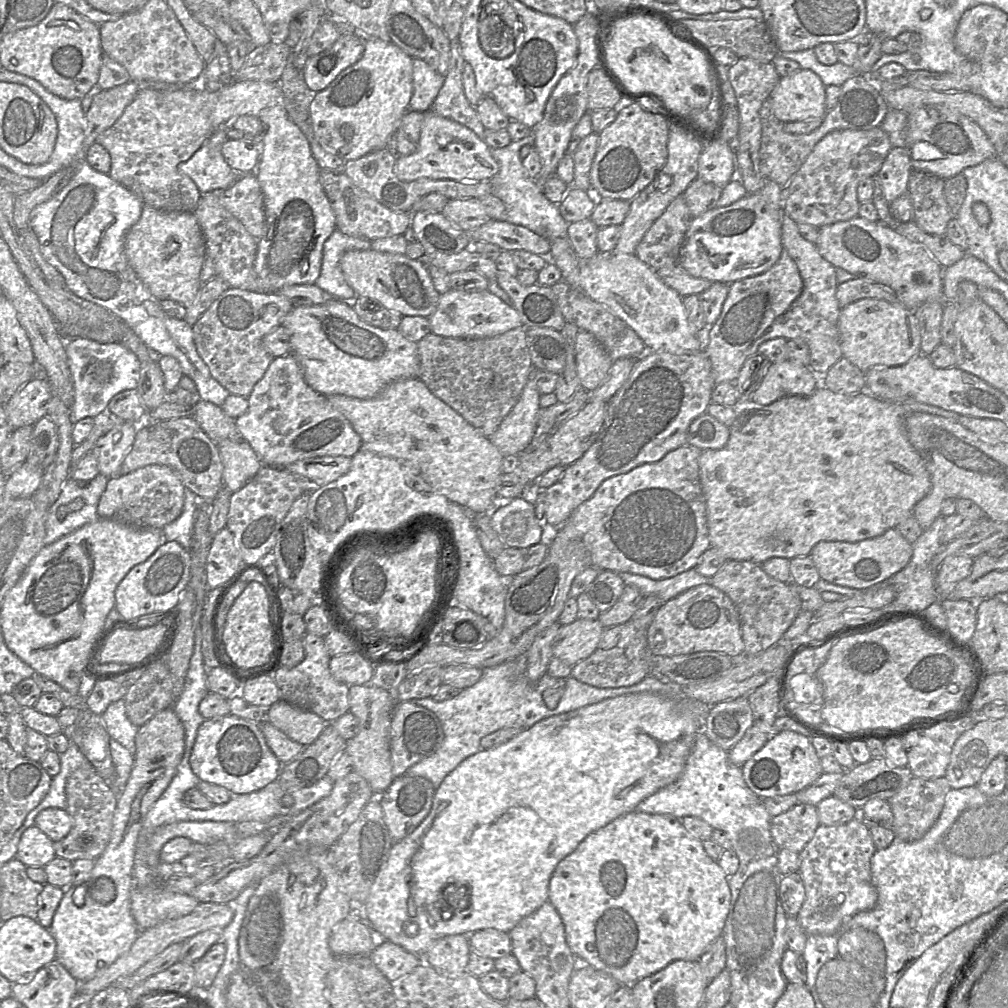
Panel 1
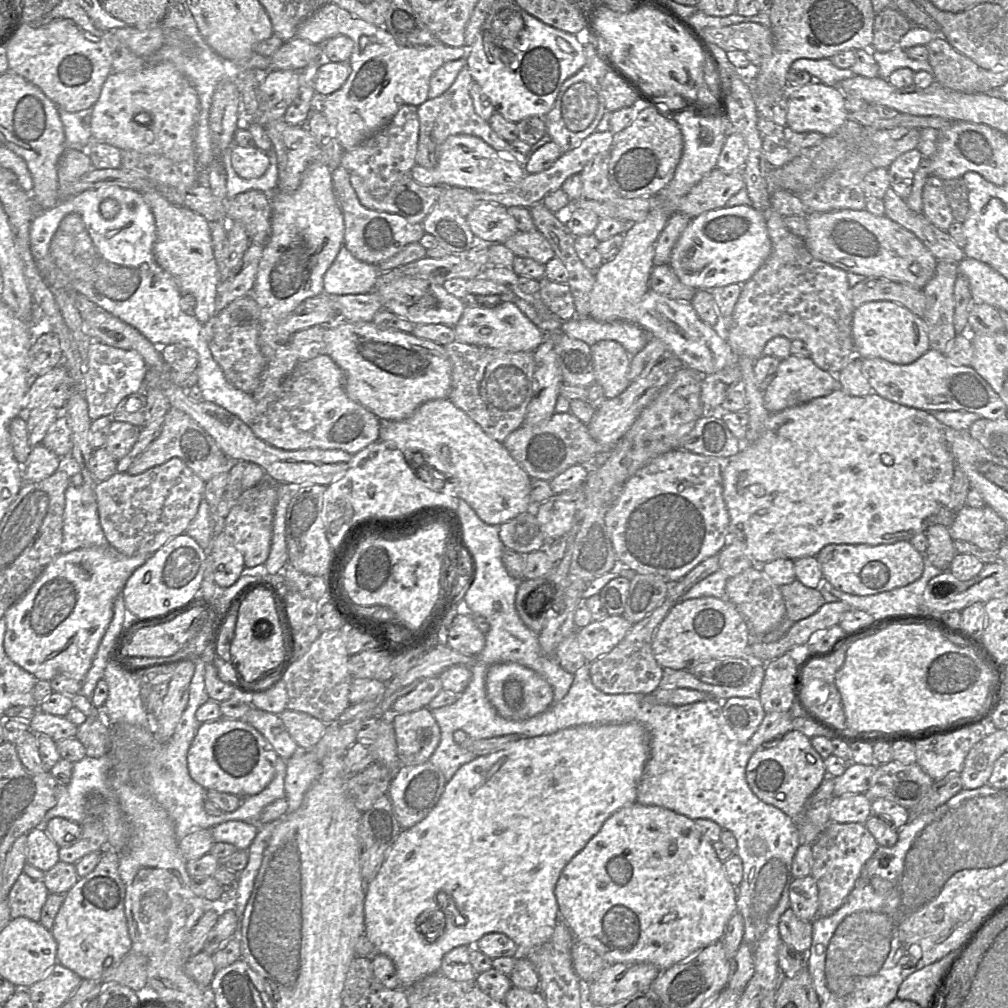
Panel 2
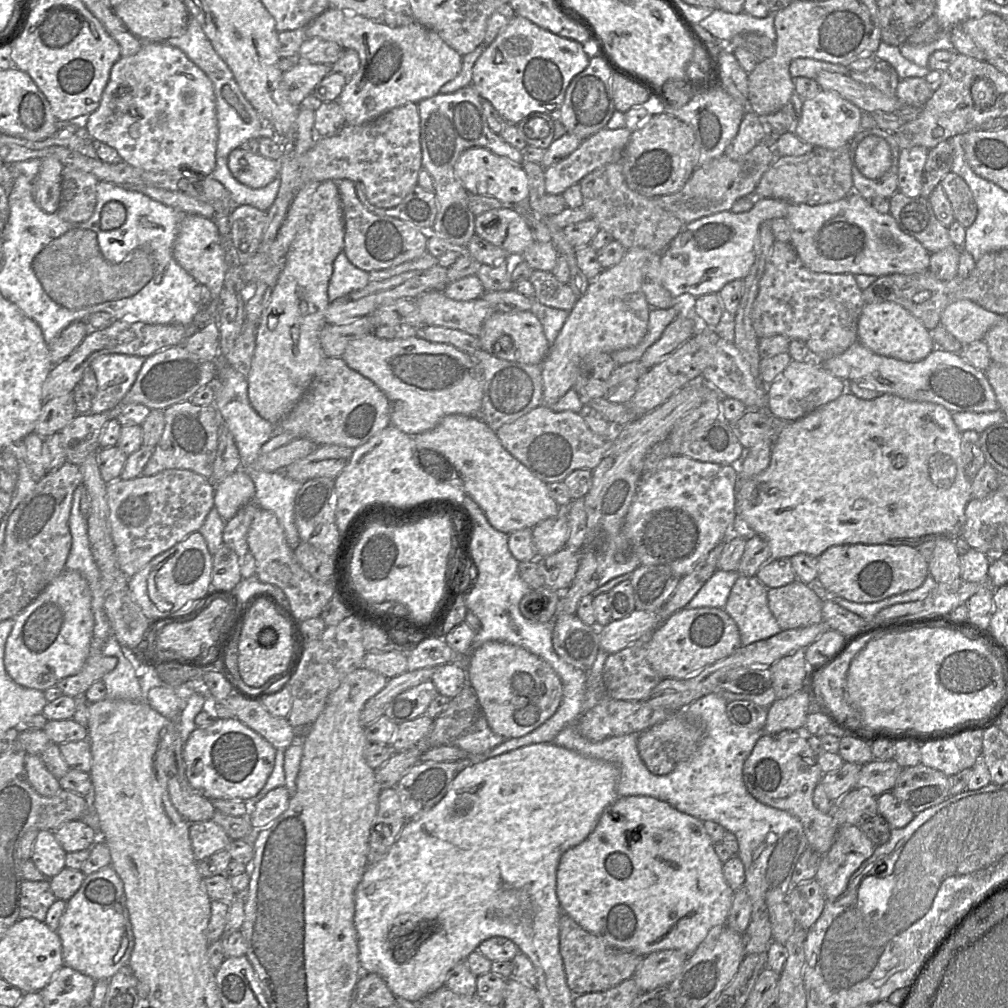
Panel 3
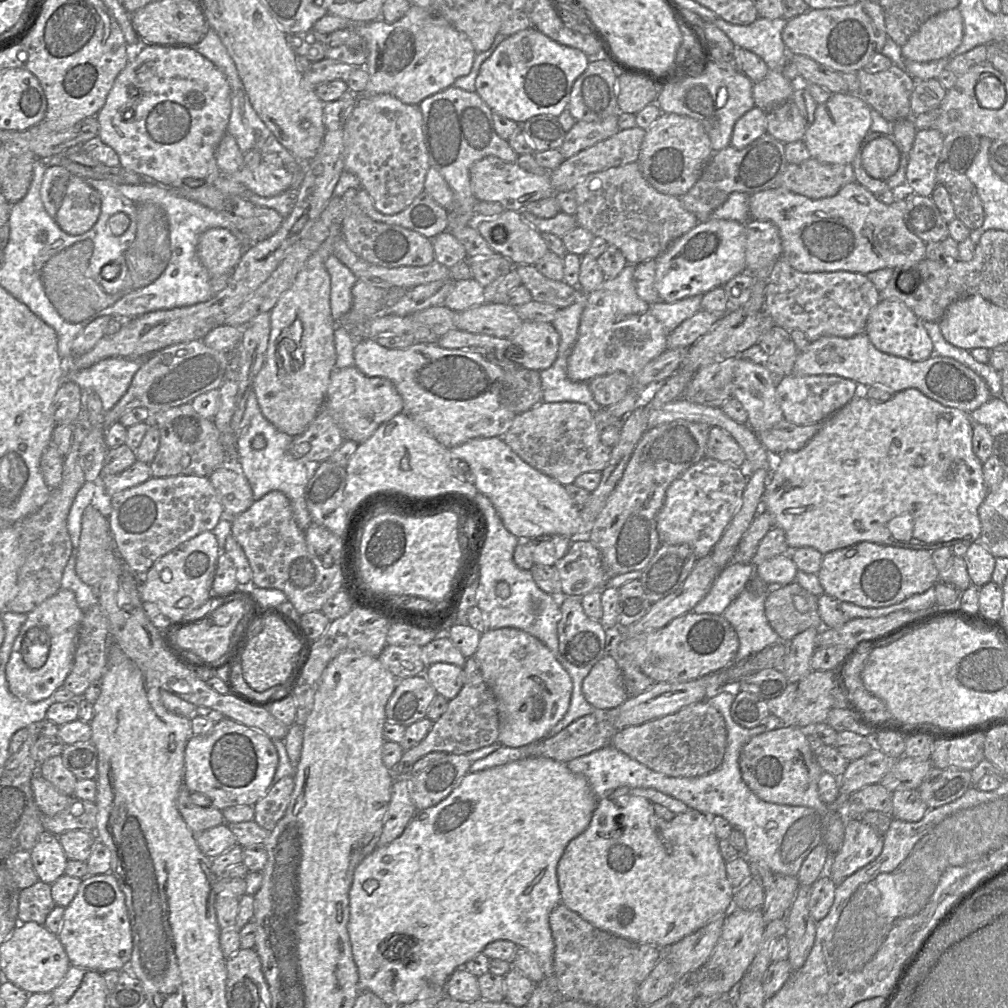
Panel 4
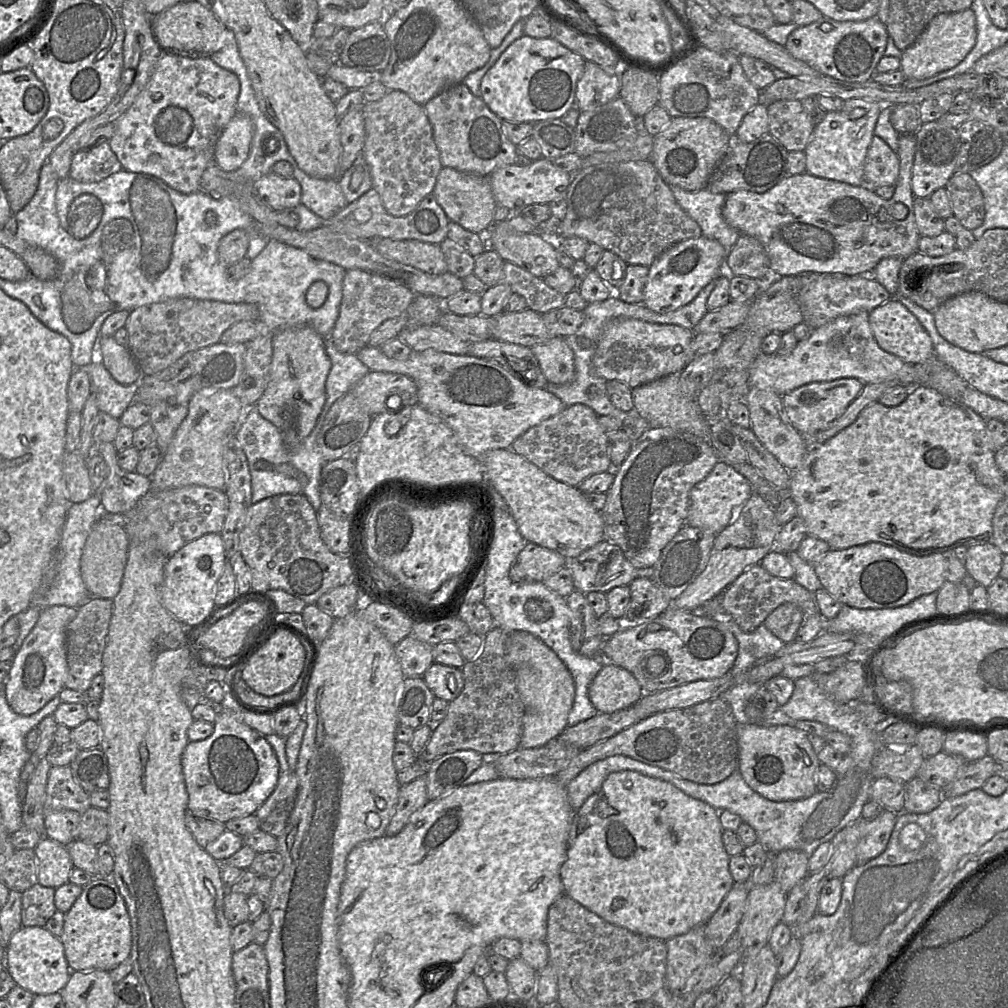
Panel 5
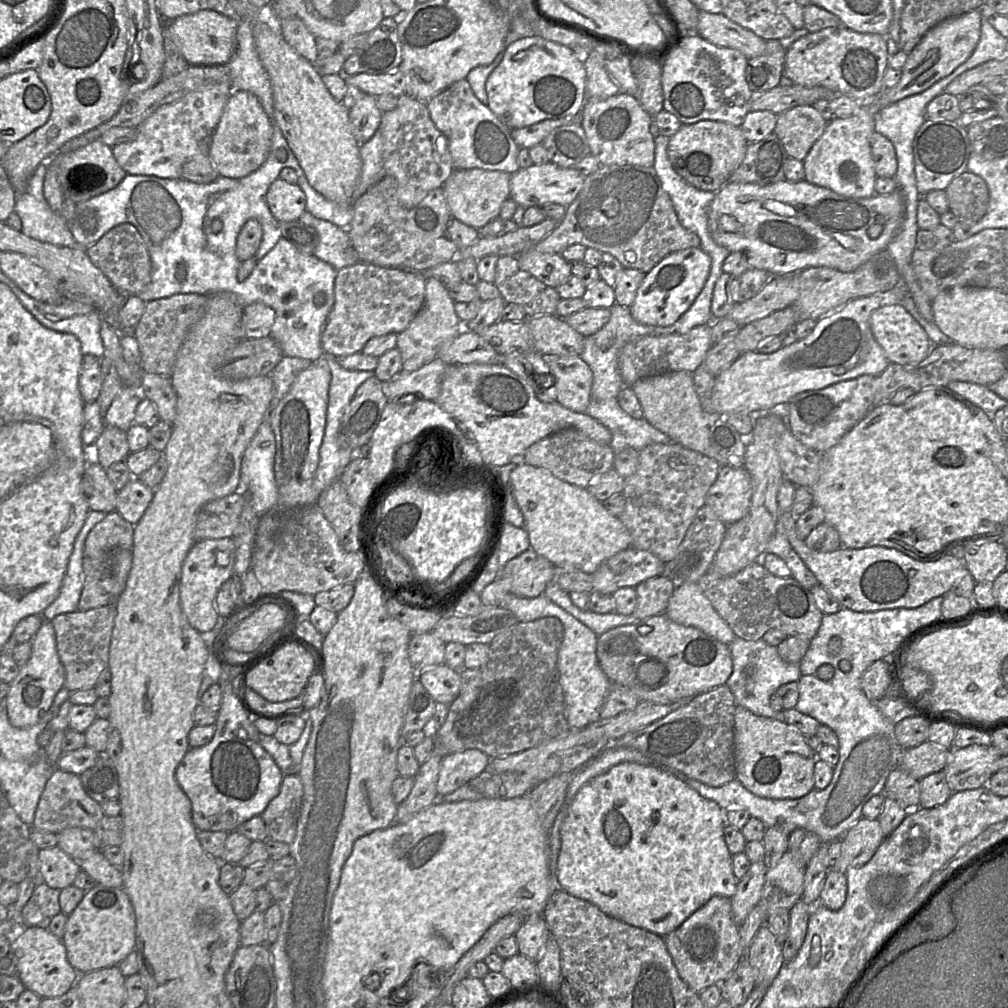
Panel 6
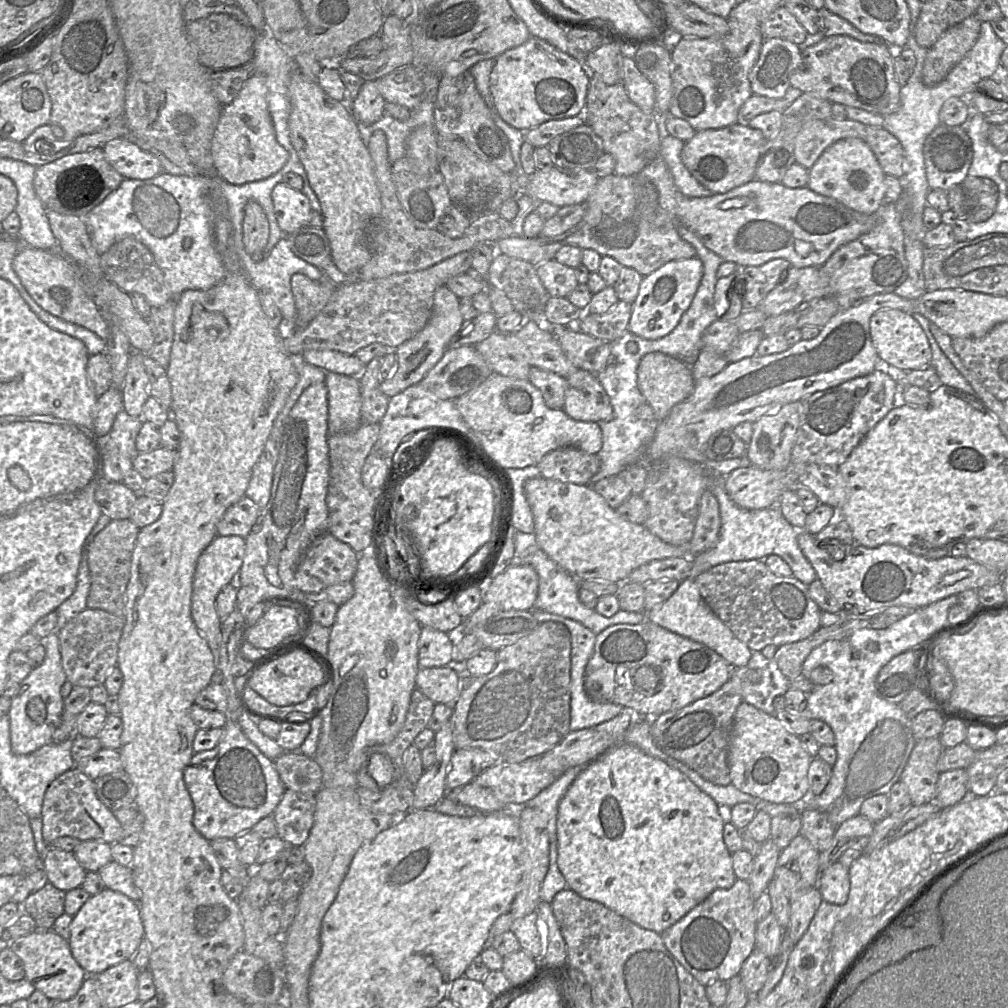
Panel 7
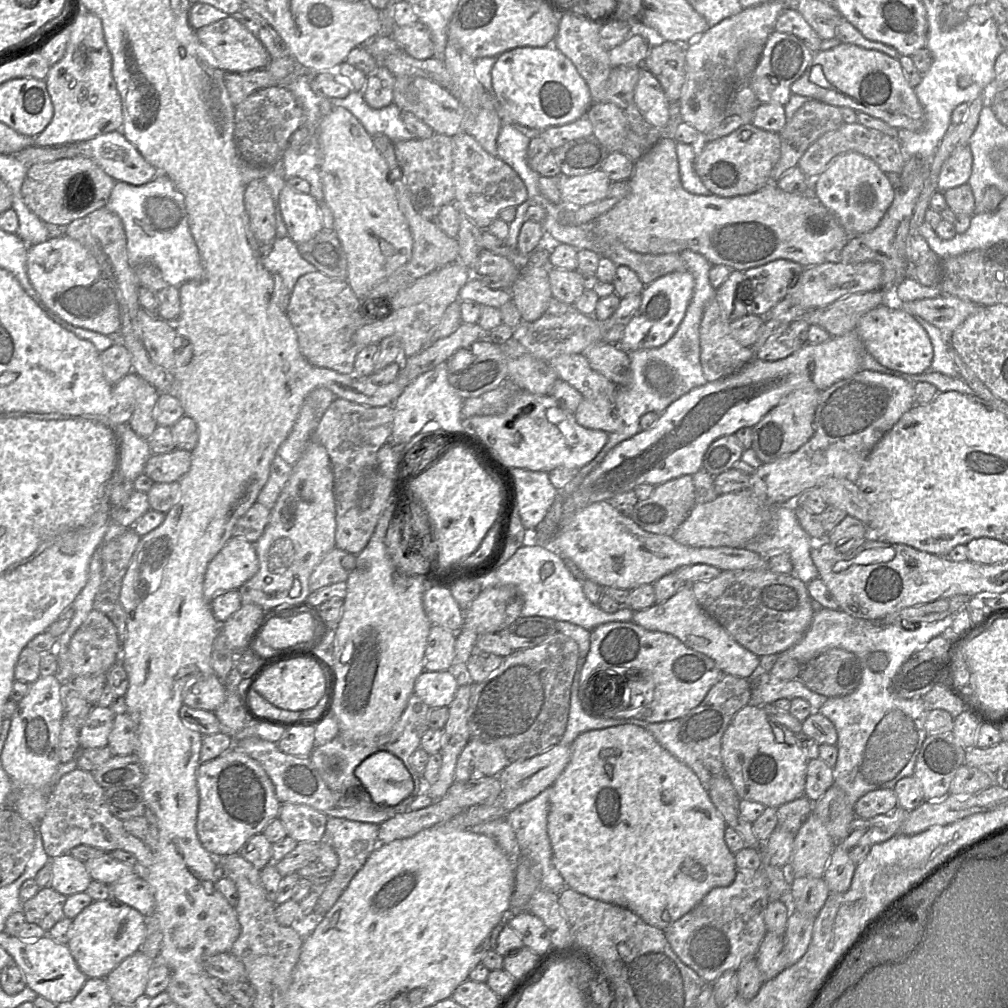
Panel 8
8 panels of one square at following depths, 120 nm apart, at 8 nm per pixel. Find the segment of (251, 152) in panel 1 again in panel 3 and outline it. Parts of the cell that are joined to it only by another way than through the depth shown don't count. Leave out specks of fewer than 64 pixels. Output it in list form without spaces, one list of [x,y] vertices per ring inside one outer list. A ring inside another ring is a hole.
[[[240,147],[233,149],[227,159],[233,177],[250,188],[262,188],[274,181],[280,172],[280,161],[259,153],[249,153]]]

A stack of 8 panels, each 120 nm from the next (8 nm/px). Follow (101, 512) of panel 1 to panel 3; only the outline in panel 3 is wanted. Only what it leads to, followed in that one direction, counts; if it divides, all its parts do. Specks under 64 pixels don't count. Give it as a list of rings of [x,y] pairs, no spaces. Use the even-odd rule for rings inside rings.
[[[166,469],[153,476],[140,475],[134,479],[117,479],[108,483],[107,503],[111,536],[118,565],[128,577],[132,577],[154,557],[200,529],[214,507],[214,484],[211,480],[190,470]]]

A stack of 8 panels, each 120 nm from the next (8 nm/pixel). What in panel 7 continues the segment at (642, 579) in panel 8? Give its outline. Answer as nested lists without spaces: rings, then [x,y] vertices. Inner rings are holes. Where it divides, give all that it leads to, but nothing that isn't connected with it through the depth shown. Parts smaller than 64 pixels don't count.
[[[539,476],[524,483],[524,493],[533,514],[536,545],[578,581],[605,580],[622,583],[633,570],[650,561],[665,558],[690,559],[696,556],[691,554],[689,542],[680,546],[665,543],[644,525],[625,520],[588,484],[564,483]]]

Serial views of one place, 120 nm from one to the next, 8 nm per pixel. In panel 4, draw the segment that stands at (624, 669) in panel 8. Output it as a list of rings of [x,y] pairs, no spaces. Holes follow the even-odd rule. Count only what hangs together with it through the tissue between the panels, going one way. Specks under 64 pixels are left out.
[[[690,611],[664,627],[634,637],[624,637],[618,655],[632,658],[656,682],[682,683],[701,678],[732,664],[739,648],[735,629],[721,615]]]

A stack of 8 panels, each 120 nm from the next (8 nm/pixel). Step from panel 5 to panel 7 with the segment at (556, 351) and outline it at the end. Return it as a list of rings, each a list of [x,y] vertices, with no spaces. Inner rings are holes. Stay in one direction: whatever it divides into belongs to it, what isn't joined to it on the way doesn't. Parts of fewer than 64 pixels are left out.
[[[577,369],[566,378],[563,412],[571,419],[583,422],[609,422],[614,419],[610,398],[596,375]]]

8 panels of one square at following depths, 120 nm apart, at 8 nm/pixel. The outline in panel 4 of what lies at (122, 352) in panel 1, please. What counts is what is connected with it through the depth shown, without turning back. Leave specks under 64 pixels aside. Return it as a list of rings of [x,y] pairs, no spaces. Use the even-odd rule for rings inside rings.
[[[109,357],[89,368],[70,370],[65,380],[72,380],[85,392],[96,393],[104,411],[111,409],[128,390],[141,363],[137,359]]]

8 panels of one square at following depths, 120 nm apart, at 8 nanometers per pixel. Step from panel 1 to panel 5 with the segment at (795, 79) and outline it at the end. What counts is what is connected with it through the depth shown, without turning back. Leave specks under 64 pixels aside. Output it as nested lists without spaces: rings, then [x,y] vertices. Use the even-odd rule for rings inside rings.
[[[851,98],[851,99],[847,99],[844,101],[844,106],[842,107],[842,109],[840,111],[828,111],[826,113],[824,119],[819,124],[815,125],[811,139],[809,140],[809,142],[804,150],[805,157],[806,157],[806,172],[813,176],[830,179],[830,180],[836,180],[836,181],[844,182],[844,183],[847,183],[847,184],[850,184],[853,186],[865,185],[864,166],[865,166],[866,154],[867,154],[869,145],[871,143],[872,137],[874,136],[874,129],[876,126],[878,116],[885,105],[895,105],[895,104],[884,104],[884,103],[880,103],[880,102],[865,100],[862,98]]]

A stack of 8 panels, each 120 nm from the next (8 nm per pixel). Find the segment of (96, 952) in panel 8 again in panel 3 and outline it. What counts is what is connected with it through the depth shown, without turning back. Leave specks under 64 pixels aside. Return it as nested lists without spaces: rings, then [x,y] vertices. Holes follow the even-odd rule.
[[[111,865],[87,875],[78,891],[66,902],[57,928],[62,943],[62,957],[65,966],[71,967],[95,981],[109,980],[120,970],[128,968],[134,948],[134,935],[126,905],[123,882]]]

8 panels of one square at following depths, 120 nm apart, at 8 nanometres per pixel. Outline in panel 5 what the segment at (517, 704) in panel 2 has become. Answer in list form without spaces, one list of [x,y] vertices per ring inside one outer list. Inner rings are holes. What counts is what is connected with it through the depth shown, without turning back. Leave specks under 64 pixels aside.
[[[525,631],[508,632],[505,660],[515,671],[517,691],[525,707],[520,748],[541,747],[568,726],[575,697],[574,679],[552,649]]]

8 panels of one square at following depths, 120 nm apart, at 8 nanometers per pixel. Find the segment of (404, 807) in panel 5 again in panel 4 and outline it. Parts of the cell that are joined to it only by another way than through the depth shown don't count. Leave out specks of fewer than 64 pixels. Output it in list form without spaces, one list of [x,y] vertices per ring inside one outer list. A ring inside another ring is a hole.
[[[396,778],[391,788],[391,801],[377,847],[384,847],[402,835],[417,812],[408,788],[407,778]]]

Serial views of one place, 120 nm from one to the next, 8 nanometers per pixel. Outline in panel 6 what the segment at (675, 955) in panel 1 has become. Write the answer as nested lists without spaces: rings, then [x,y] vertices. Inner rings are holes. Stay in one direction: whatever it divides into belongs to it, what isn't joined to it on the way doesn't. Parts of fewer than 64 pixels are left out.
[[[634,762],[617,764],[584,784],[567,803],[567,814],[560,829],[561,847],[557,860],[556,885],[570,895],[590,902],[610,917],[665,937],[713,896],[731,898],[736,892],[738,880],[733,874],[732,854],[724,839],[724,827],[727,824],[725,812],[717,802],[701,796],[687,783],[667,771]]]

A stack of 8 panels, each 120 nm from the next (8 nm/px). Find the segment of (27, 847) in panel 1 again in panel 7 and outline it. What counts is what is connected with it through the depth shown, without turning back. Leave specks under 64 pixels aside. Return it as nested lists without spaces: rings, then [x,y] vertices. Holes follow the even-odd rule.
[[[48,846],[42,858],[42,867],[48,882],[65,892],[81,887],[87,873],[72,851],[52,846]]]

